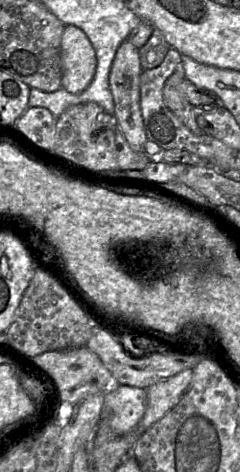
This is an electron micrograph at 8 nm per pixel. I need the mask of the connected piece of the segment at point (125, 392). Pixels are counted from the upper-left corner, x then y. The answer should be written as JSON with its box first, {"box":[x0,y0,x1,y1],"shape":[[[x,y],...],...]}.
{"box":[100,384,146,434],"shape":[[[115,384],[104,393],[100,424],[107,424],[115,434],[126,434],[137,426],[146,406],[146,389]]]}

